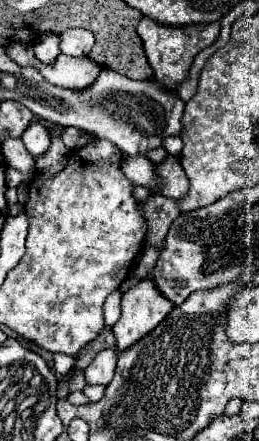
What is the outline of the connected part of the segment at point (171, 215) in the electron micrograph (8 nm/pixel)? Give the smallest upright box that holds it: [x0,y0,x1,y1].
[138,194,180,248]

